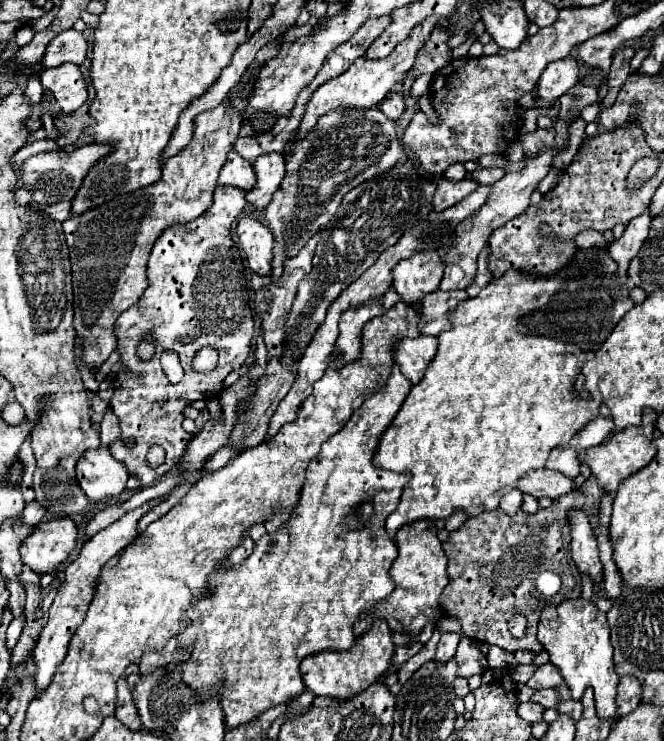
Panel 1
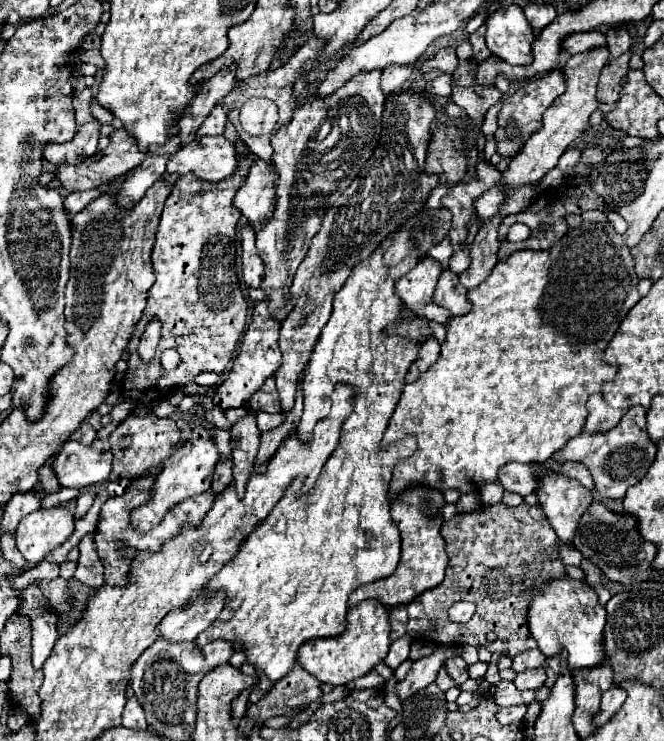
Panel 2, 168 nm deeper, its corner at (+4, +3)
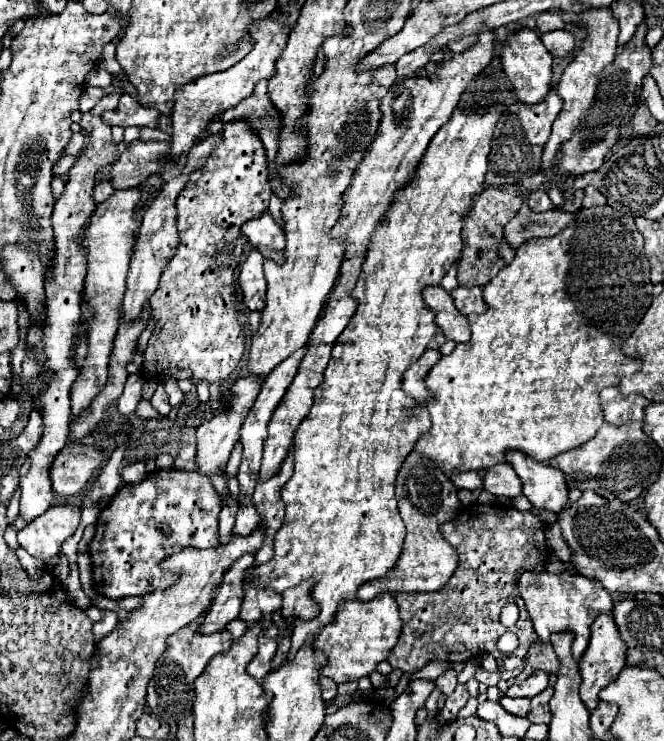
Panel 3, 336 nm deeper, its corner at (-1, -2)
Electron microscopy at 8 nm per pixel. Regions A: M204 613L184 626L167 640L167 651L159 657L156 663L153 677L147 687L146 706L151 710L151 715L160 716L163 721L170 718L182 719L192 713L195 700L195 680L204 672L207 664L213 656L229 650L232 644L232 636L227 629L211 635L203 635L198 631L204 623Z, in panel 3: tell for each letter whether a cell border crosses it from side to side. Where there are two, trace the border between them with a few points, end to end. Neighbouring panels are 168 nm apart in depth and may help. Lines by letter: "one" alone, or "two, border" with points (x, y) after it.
A: one

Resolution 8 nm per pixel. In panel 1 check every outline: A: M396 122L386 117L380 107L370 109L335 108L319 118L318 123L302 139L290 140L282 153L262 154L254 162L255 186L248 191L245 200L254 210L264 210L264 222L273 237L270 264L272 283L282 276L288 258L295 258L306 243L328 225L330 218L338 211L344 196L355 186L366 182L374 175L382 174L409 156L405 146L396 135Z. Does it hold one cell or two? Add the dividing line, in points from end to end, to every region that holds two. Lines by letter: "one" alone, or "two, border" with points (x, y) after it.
A: two, border (282, 153), (285, 161), (285, 173), (266, 208)

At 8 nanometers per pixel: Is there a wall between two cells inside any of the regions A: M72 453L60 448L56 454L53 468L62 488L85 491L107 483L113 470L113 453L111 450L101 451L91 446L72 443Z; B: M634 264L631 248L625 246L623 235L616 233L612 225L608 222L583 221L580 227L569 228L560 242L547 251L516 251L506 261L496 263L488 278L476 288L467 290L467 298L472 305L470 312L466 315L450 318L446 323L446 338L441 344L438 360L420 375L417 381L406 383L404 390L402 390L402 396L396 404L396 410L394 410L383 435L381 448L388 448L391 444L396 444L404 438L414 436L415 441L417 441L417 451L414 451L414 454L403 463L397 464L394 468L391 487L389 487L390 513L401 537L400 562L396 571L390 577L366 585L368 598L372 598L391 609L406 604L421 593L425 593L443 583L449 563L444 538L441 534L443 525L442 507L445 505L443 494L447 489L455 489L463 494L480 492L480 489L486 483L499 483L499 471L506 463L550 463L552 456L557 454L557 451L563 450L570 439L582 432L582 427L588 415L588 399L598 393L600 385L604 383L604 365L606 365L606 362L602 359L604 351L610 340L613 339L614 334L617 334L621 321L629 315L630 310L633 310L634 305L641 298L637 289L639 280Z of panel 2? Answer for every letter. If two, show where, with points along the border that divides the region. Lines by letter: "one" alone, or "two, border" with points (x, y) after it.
A: one
B: two, border (442, 494), (436, 488), (419, 485), (409, 488), (390, 501)

